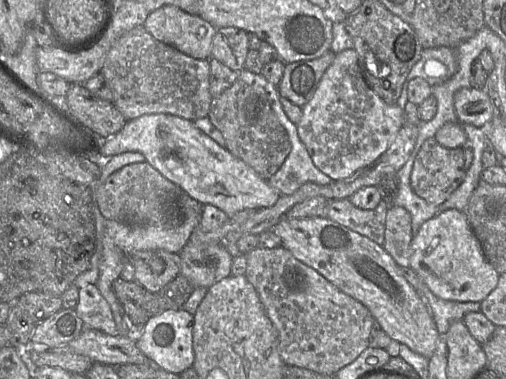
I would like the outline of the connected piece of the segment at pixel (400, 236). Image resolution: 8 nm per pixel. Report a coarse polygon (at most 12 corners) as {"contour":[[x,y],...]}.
{"contour":[[390,205],[382,247],[396,264],[408,267],[411,216]]}

